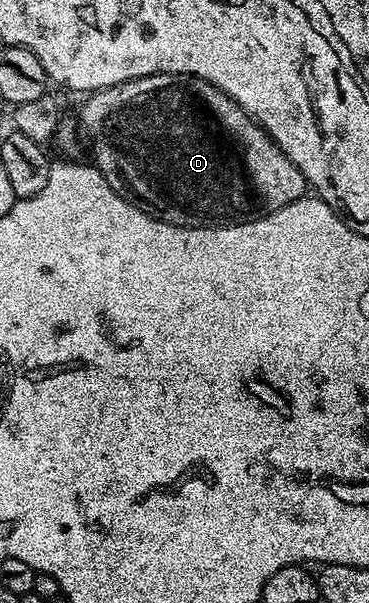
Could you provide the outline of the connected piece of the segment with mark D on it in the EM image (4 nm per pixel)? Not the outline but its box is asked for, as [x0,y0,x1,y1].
[77,74,309,226]

